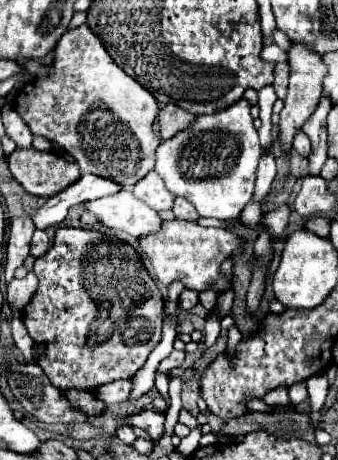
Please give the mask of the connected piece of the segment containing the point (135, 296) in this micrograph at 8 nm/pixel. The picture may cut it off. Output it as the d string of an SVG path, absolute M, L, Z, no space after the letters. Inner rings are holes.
M61 227L57 229L55 233L55 241L53 241L53 247L49 249L49 253L41 259L35 261L35 275L39 279L39 289L37 293L33 295L33 299L25 305L25 311L21 313L21 319L29 331L29 335L33 337L33 341L39 345L45 345L45 353L39 355L39 359L35 361L43 371L45 375L49 377L49 381L57 387L57 389L79 389L79 391L89 391L89 393L95 393L101 385L107 385L111 381L117 381L117 379L131 379L147 361L149 353L157 347L157 343L161 341L161 323L163 323L163 295L161 291L157 289L155 281L151 279L151 275L147 273L147 269L143 267L141 263L141 257L139 253L127 245L125 241L117 239L117 237L111 237L107 233L99 233L99 231L87 231L87 229L73 229L73 227ZM143 303L143 309L135 309L135 313L111 313L109 307L121 307L125 311L133 311L133 309L127 309L127 307L133 307L133 305L141 305Z

